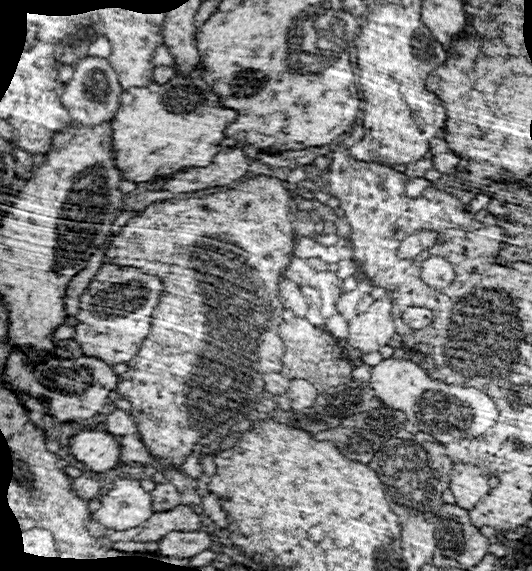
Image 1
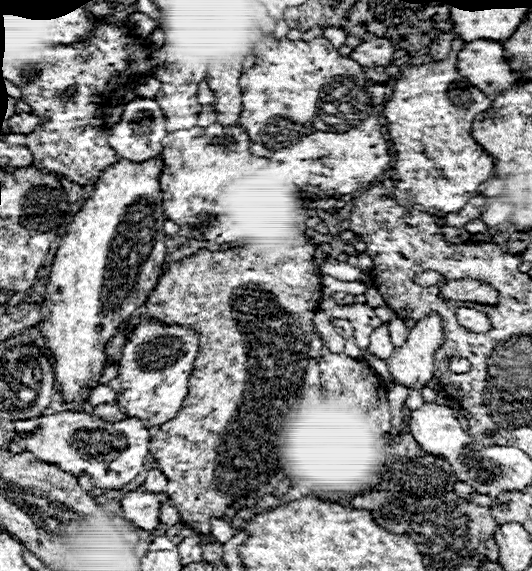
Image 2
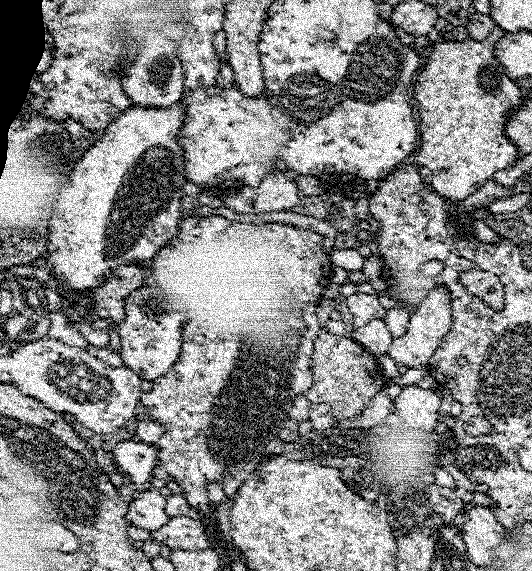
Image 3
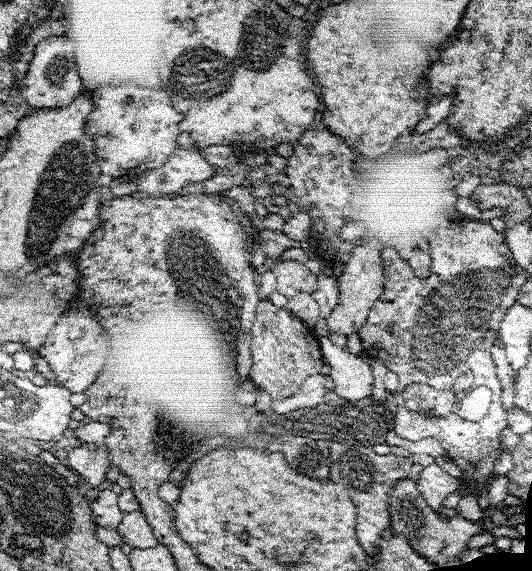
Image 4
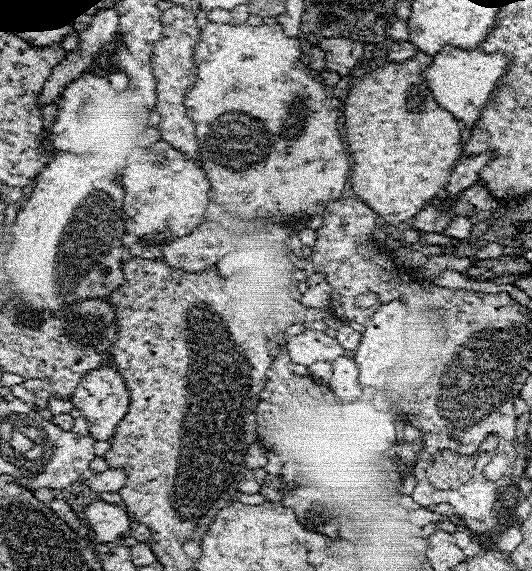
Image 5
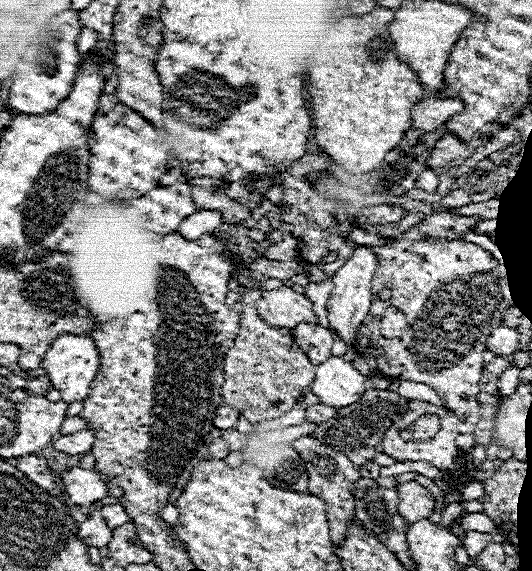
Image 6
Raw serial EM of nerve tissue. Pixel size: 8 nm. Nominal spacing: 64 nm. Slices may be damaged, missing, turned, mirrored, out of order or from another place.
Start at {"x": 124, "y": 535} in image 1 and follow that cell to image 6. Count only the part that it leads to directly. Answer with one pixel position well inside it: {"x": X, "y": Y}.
{"x": 126, "y": 549}

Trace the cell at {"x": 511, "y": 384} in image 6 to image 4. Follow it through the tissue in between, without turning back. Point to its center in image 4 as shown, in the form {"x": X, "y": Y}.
{"x": 516, "y": 329}

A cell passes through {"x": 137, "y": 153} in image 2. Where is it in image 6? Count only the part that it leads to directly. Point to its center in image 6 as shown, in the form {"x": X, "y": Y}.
{"x": 45, "y": 76}

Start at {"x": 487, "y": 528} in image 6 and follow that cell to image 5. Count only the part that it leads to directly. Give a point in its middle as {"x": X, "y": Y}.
{"x": 486, "y": 564}

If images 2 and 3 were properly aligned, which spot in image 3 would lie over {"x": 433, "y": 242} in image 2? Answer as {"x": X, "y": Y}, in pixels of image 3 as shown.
{"x": 441, "y": 231}

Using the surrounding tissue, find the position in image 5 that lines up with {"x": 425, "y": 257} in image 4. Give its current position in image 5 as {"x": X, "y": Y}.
{"x": 444, "y": 322}

